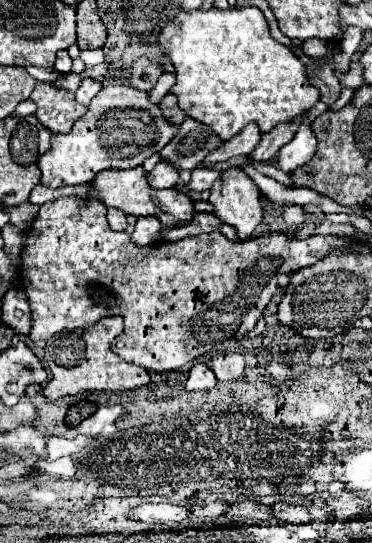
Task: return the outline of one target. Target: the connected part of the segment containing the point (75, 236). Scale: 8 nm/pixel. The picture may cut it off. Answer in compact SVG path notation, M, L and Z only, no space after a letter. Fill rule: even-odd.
M58 198L40 206L40 212L26 232L26 246L20 254L20 282L32 308L30 340L48 340L62 330L88 328L100 318L122 316L124 332L120 336L120 348L114 352L120 358L154 372L180 370L184 364L200 356L232 350L246 336L246 332L256 326L262 310L272 300L282 262L284 272L294 272L300 266L314 264L330 250L356 242L356 238L350 236L310 236L306 240L296 240L284 234L268 234L252 238L248 244L240 244L228 240L222 232L210 232L188 236L178 242L152 242L148 246L138 246L126 232L110 230L106 214L107 207L94 198ZM192 274L196 274L196 282L192 284L192 300L184 300L184 296L188 296L184 280L188 280ZM96 286L110 290L116 298L116 304L106 306L94 302L90 292Z

